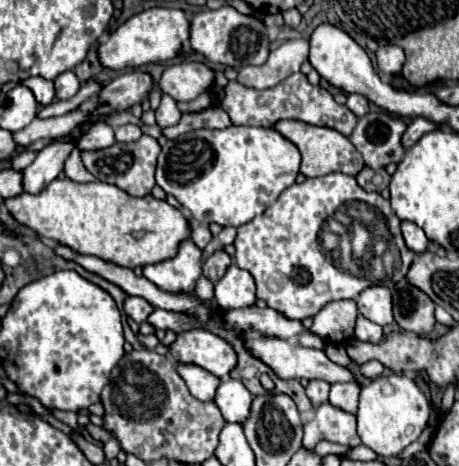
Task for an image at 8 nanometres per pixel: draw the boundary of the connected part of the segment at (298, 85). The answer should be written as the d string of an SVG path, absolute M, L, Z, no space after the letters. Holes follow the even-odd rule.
M301 72L285 78L283 82L279 82L273 88L267 88L267 90L247 88L247 86L239 84L237 80L231 80L225 86L225 94L223 94L223 100L219 102L219 106L229 114L233 124L245 124L245 126L273 128L279 120L299 120L299 122L305 122L311 126L333 128L349 138L357 124L357 116L353 116L353 112L349 112L347 106L337 104L333 100L331 92L325 90L323 86L309 84L307 76ZM295 102L297 102L297 106L295 106Z

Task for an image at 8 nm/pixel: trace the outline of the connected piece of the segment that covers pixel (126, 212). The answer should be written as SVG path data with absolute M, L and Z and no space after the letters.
M57 178L43 192L39 192L39 194L23 192L15 198L5 200L5 206L19 224L31 228L43 240L53 240L57 244L69 246L77 254L91 254L105 262L113 262L113 264L125 266L125 268L137 268L137 266L169 260L171 256L177 254L179 244L191 236L189 220L181 214L179 208L173 208L165 200L157 200L151 194L141 196L141 198L129 196L121 188L117 188L113 184L105 184L105 182L77 184L69 178L63 178L63 180Z

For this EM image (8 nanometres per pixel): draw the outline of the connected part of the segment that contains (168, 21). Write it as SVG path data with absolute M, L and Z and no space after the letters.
M151 8L131 16L121 24L105 44L99 44L99 62L111 70L135 68L141 64L163 64L179 54L185 40L189 40L189 20L183 10Z

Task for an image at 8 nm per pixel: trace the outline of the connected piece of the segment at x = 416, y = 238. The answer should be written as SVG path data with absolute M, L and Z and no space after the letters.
M401 222L401 232L403 232L403 238L405 238L405 244L413 250L413 252L425 252L429 240L423 232L423 228L419 228L417 224L413 222Z

